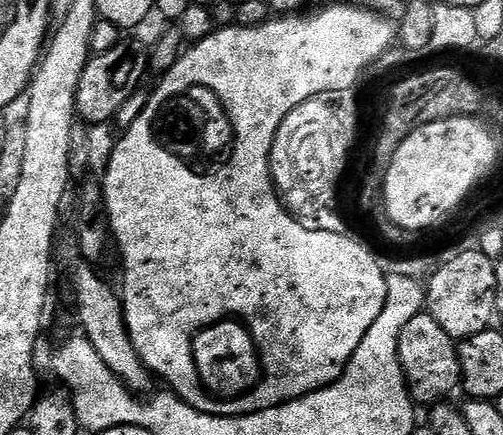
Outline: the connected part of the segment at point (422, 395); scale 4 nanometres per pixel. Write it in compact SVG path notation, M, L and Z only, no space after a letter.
M422 312L406 327L402 327L400 336L400 362L404 368L404 377L408 380L408 391L417 406L431 407L443 402L447 393L452 393L461 384L459 351L457 342L428 312Z

